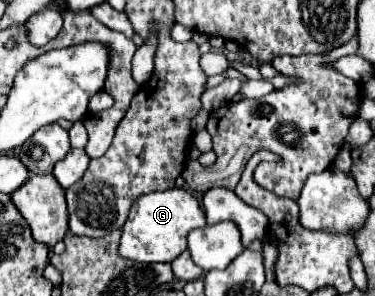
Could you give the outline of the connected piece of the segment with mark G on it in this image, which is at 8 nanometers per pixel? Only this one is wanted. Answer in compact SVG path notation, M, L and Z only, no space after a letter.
M169 188L163 192L145 194L131 206L129 218L123 226L119 254L133 262L171 262L175 256L185 252L187 234L193 228L203 228L205 224L205 214L191 192L183 188Z

